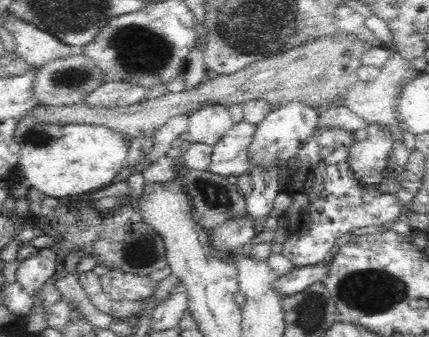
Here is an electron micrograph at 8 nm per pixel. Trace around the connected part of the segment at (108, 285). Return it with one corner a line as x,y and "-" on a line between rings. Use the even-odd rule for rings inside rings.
116,267
100,277
103,292
113,301
139,301
153,294
159,282
151,280
149,275
137,276

